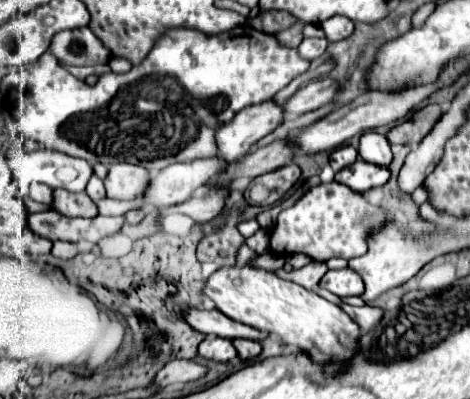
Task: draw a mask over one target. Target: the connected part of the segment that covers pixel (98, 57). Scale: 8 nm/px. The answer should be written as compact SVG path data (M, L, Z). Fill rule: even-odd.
M90 27L62 31L52 39L50 51L66 65L108 63L110 49L92 33Z

